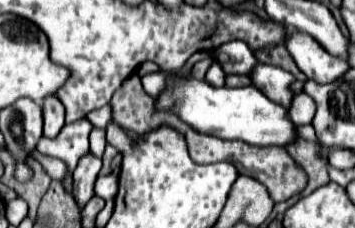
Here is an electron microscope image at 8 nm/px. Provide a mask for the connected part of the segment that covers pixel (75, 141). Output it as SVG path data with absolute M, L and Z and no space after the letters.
M87 119L75 121L71 125L65 125L61 129L61 133L53 139L41 137L41 141L37 143L37 151L43 155L51 155L61 159L67 165L67 175L63 177L61 185L63 189L73 195L73 169L77 167L79 159L89 151L89 133L91 133L93 125Z

